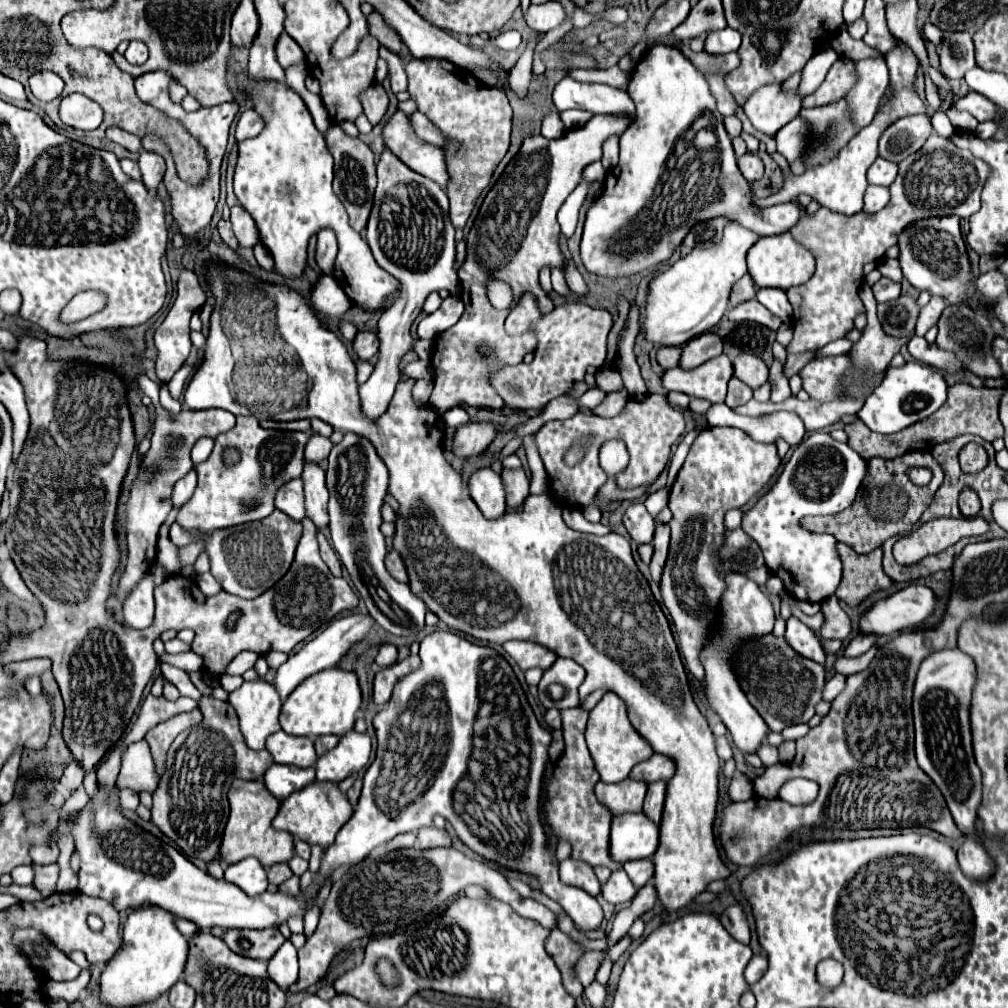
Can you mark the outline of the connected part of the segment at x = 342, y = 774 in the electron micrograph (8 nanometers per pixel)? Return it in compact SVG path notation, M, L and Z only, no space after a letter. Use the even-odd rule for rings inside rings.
M346 733L344 737L340 737L340 743L332 751L318 759L316 779L340 783L346 777L362 771L368 765L370 749L372 741L366 733Z

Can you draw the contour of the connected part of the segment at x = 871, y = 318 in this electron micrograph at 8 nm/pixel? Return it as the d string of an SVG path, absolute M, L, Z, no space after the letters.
M862 283L860 299L868 311L868 315L866 315L868 325L862 331L862 339L852 345L848 355L854 359L854 363L858 367L868 367L872 371L884 371L888 367L888 363L892 361L892 357L900 351L902 345L908 343L908 339L914 333L910 333L908 337L902 337L902 339L894 339L884 333L884 329L880 327L880 321L876 317L876 299L874 299L872 287L868 283Z

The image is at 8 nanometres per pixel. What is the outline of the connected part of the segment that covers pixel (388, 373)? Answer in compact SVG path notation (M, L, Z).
M384 149L376 165L378 187L374 195L374 207L366 227L366 241L374 253L376 263L400 281L400 293L390 307L386 307L378 321L380 335L380 359L374 373L360 385L360 399L364 413L374 419L380 417L394 395L394 387L400 379L400 359L414 347L410 327L420 315L426 297L432 291L446 289L452 295L458 293L458 275L454 271L456 241L454 227L448 217L448 197L430 179L408 169L392 151Z

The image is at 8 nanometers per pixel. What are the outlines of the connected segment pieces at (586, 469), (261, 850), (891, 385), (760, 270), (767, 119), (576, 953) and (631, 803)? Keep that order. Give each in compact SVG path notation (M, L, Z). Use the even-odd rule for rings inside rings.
M654 393L654 395L646 395L642 401L630 399L626 403L624 411L612 419L602 419L598 415L588 415L588 413L578 411L570 419L550 421L540 427L540 431L534 435L534 441L536 441L538 453L542 457L542 463L546 467L546 473L550 477L550 485L556 485L554 499L562 507L584 509L588 505L592 505L592 507L602 505L598 501L598 491L606 483L606 479L598 465L598 449L604 441L622 439L626 443L628 453L630 453L630 465L624 473L618 475L616 483L620 489L634 489L644 483L654 483L658 479L658 475L662 473L662 469L668 463L672 443L684 433L684 429L686 429L686 421L684 421L682 411L670 407L670 403L666 401L664 395ZM580 439L588 439L588 443L584 445L584 457L580 459L580 463L570 467L570 465L566 465L564 455Z
M234 779L228 791L228 801L230 801L230 817L220 847L220 859L224 859L224 863L232 865L246 857L256 857L268 869L274 863L284 863L284 861L288 863L292 859L294 855L292 835L288 831L276 831L272 827L272 819L278 813L280 801L264 787L262 779L258 781Z
M906 363L904 367L890 367L886 371L886 377L880 387L866 399L864 407L858 411L858 417L876 433L896 433L906 429L908 425L914 425L928 415L932 415L940 405L946 401L946 381L942 375L922 363Z
M772 235L772 237L760 237L748 251L748 273L752 275L756 287L780 287L790 289L794 285L806 283L816 269L816 261L812 259L812 253L804 245L796 245L796 239L792 235Z
M768 83L766 87L760 87L744 103L744 113L750 123L766 135L776 135L778 129L798 117L800 109L802 95L798 89L784 91L780 83Z
M552 929L548 941L546 941L546 951L550 953L550 957L556 961L560 973L562 973L562 983L566 987L566 991L572 997L580 997L584 987L582 983L576 979L576 963L580 961L580 957L584 955L584 947L574 941L570 935L562 933L560 929Z
M630 777L612 785L598 781L594 787L598 801L604 803L614 815L620 815L626 811L642 811L646 789L648 789L646 783L640 783Z

